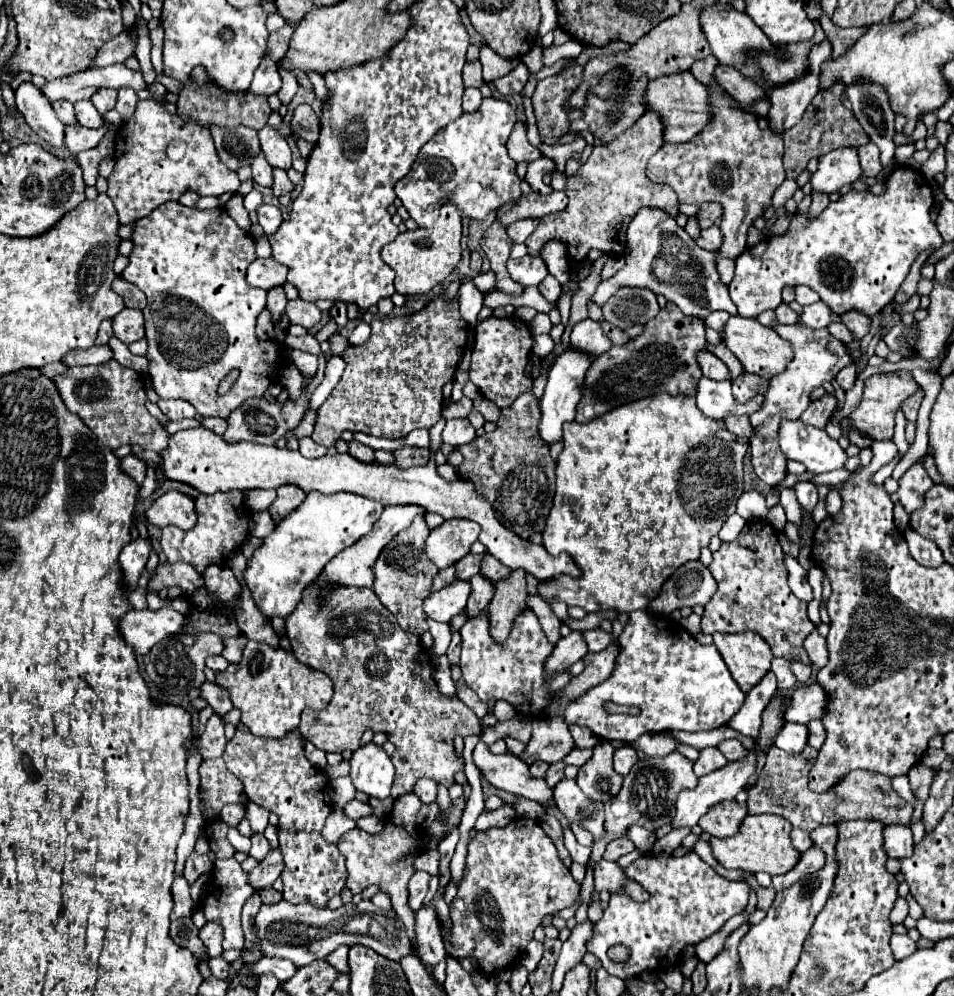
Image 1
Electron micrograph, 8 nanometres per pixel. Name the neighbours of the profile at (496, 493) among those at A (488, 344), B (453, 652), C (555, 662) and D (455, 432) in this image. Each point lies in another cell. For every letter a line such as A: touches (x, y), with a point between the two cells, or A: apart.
A: touches (516, 399)
B: apart
C: apart
D: touches (467, 443)

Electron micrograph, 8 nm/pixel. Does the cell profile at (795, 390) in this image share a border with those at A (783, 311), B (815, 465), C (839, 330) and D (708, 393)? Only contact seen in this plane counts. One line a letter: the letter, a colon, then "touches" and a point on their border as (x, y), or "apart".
A: touches (786, 323)
B: touches (778, 437)
C: touches (833, 336)
D: touches (760, 407)

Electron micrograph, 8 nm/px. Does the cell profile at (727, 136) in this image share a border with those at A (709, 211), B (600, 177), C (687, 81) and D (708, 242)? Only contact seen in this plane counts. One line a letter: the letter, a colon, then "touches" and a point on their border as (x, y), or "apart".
A: touches (715, 203)
B: touches (655, 180)
C: touches (711, 107)
D: touches (723, 238)

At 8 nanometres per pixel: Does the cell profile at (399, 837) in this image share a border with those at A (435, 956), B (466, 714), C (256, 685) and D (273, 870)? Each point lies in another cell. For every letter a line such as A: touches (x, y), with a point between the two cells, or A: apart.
A: touches (416, 934)
B: touches (403, 795)
C: apart
D: apart

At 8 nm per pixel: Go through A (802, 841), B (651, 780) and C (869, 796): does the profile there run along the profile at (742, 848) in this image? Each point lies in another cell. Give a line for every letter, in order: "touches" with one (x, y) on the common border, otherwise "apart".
A: touches (792, 843)
B: apart
C: touches (774, 814)

